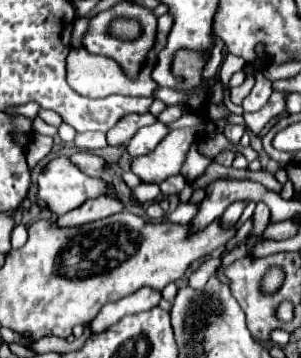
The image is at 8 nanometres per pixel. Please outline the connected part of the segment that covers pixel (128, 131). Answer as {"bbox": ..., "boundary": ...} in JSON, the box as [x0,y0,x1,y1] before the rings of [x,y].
{"bbox":[107,113,157,145],"boundary":[[[137,113],[125,115],[125,117],[107,133],[107,143],[109,143],[109,145],[125,145],[141,127],[151,125],[151,123],[155,123],[155,121],[157,121],[157,119],[155,119],[151,113],[145,113],[145,115],[137,115]]]}

